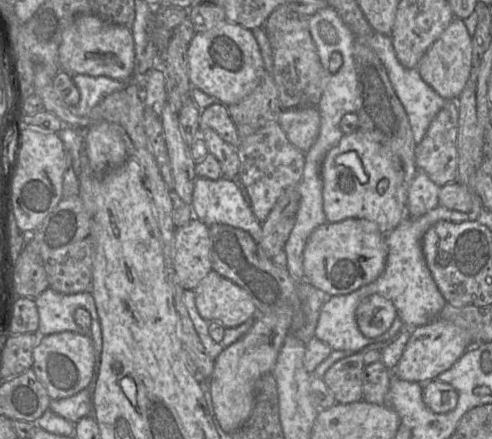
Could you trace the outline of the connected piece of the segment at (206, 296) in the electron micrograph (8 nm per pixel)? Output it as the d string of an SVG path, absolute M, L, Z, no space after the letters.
M210 271L194 289L195 305L200 316L233 328L258 314L250 295L232 281Z

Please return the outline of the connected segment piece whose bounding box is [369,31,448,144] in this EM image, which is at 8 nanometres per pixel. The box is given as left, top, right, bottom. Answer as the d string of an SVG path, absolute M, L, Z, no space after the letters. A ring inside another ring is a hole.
M374 31L369 39L369 47L375 52L383 64L390 83L407 113L415 143L420 143L430 123L448 100L442 98L427 85L421 79L416 68L408 69L400 64L396 57L390 36Z

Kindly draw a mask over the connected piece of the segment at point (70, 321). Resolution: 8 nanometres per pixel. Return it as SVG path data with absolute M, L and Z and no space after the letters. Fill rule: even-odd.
M48 288L34 301L39 314L38 333L41 336L64 331L90 336L96 356L94 376L89 385L93 393L100 365L102 330L92 293L85 291L76 294L62 294ZM79 307L85 308L89 312L90 329L82 328L75 323L73 315Z

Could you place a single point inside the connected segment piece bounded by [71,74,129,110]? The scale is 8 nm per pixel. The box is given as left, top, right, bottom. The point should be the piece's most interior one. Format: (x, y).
(92, 89)

